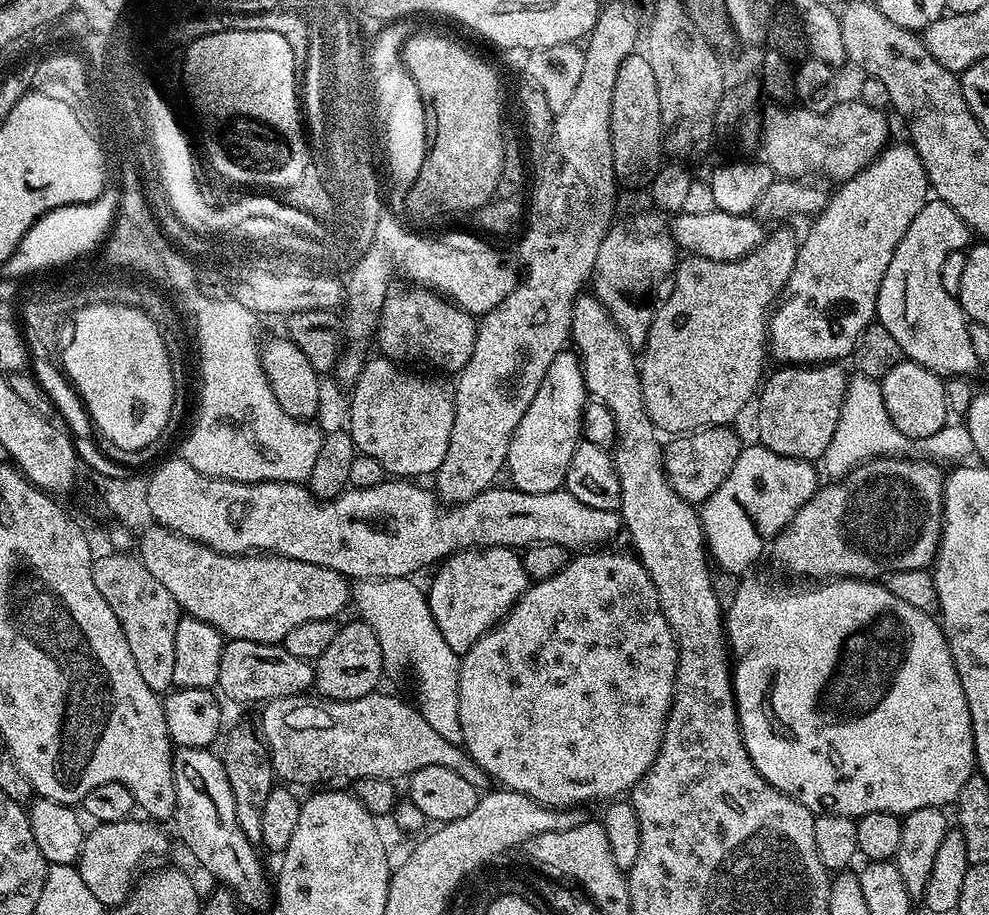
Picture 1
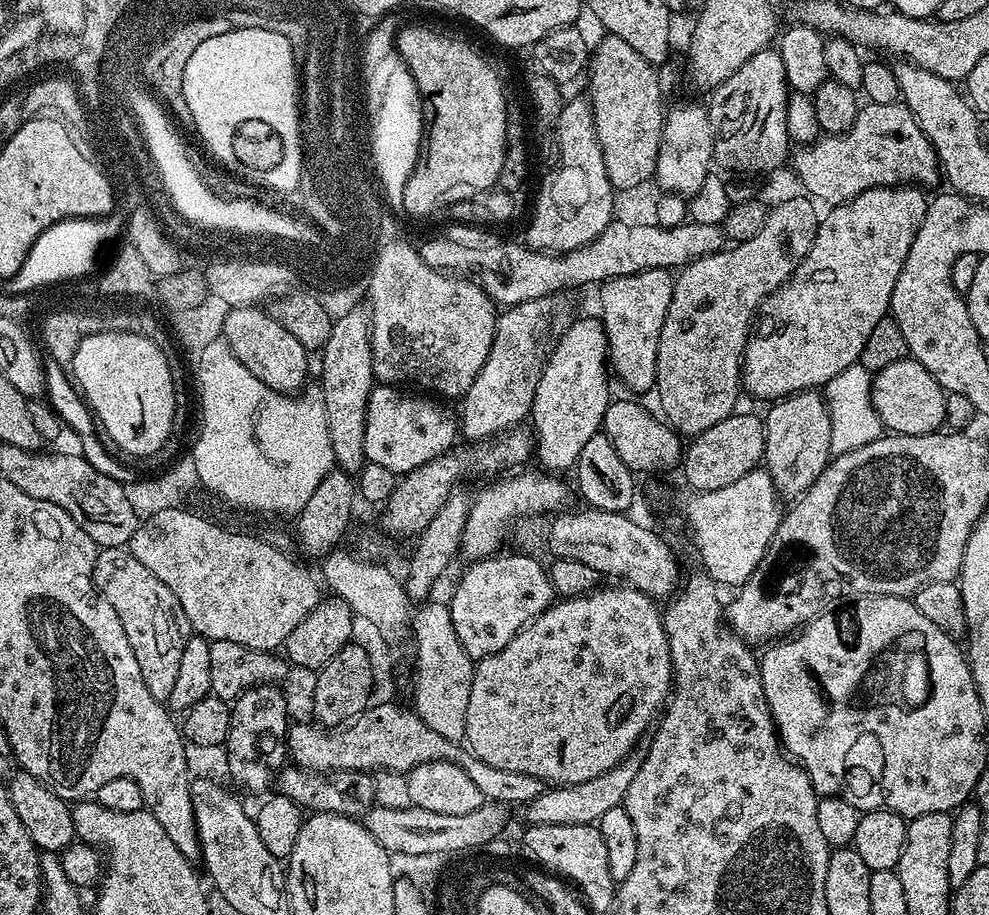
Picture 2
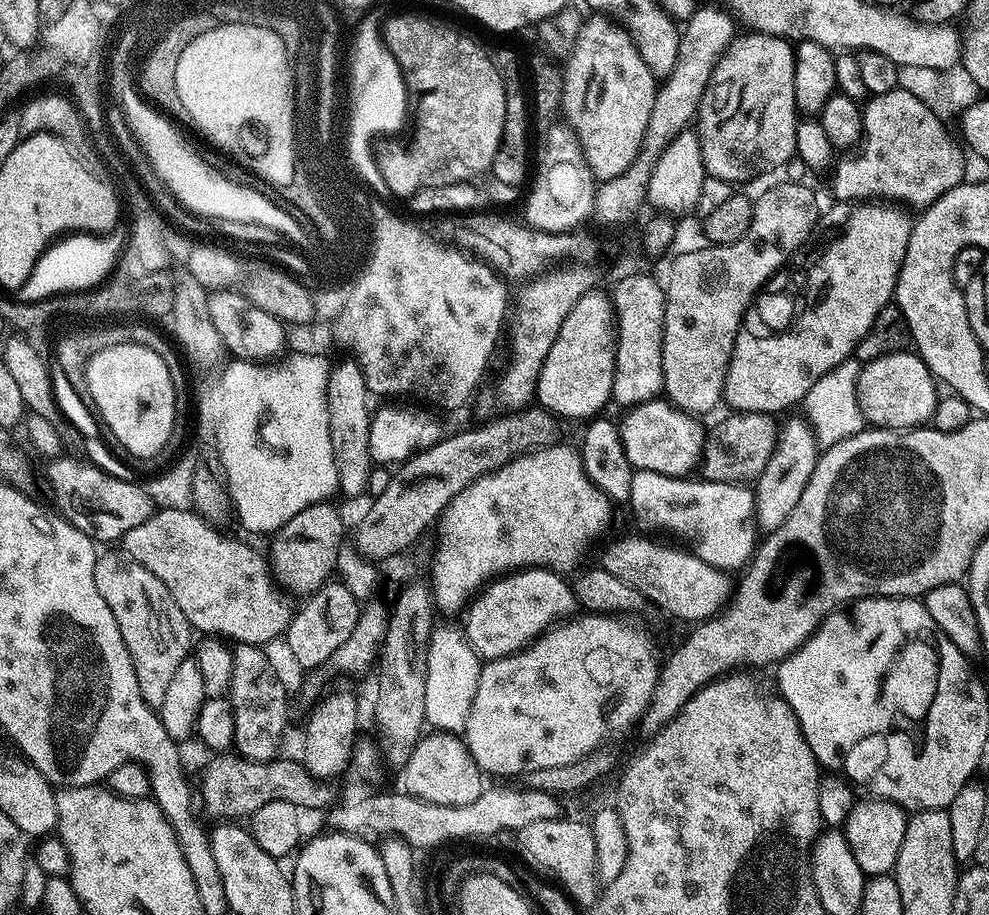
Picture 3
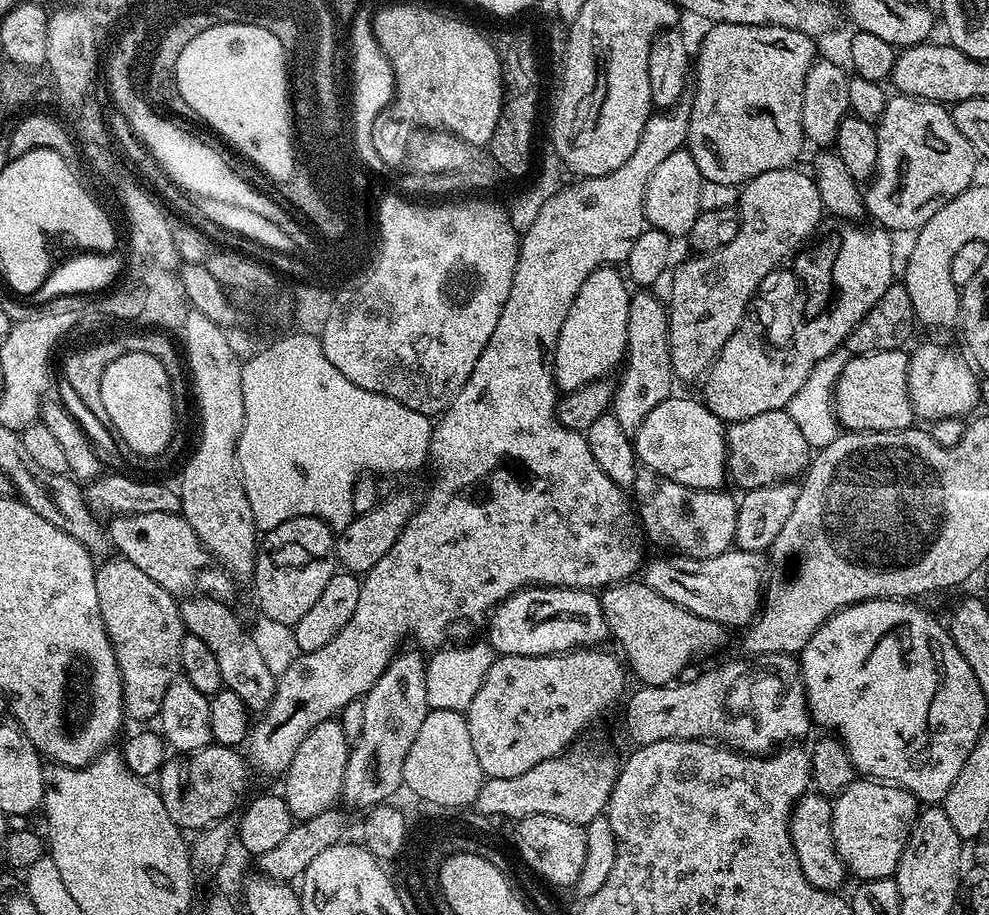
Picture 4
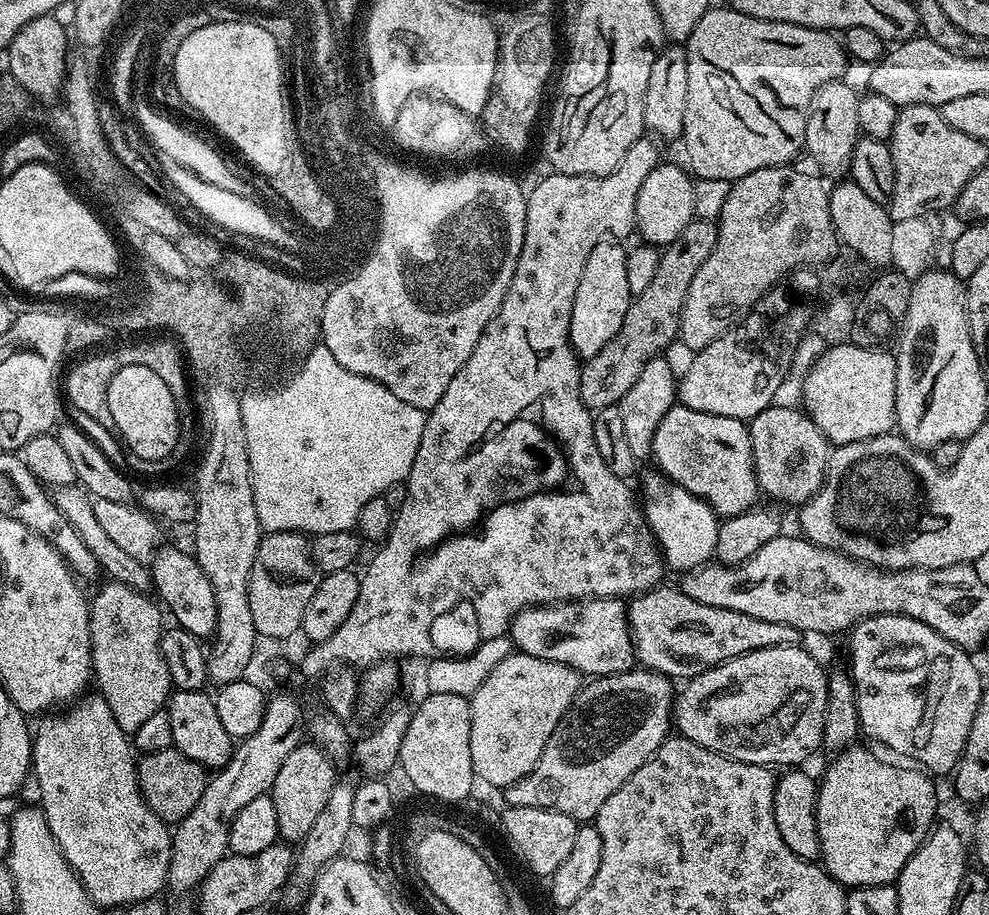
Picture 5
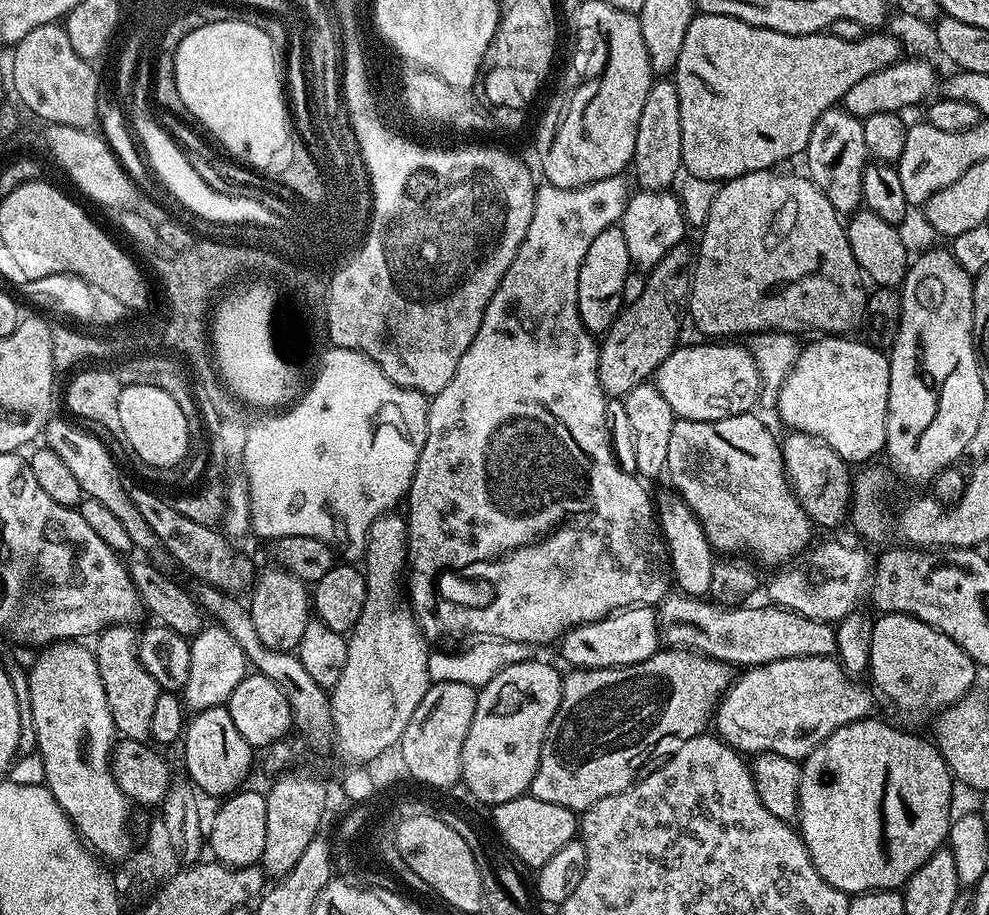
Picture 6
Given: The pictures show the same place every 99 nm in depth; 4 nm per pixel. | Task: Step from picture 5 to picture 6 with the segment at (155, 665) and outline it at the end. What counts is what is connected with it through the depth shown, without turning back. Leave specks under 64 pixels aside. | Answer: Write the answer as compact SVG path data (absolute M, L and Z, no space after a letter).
M127 623L105 628L95 637L94 655L98 662L98 674L102 678L102 690L106 690L112 724L117 733L126 740L147 741L150 737L150 718L162 689L142 666L136 653L137 633L132 633L128 628L131 627Z

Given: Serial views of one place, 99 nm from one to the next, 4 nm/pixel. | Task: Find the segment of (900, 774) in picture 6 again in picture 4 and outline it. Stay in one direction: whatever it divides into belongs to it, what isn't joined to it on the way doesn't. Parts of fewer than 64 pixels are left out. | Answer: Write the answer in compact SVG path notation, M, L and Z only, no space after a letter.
M857 778L852 781L850 786L846 786L846 790L840 793L839 796L832 800L832 833L834 834L834 846L838 850L838 854L842 858L845 869L849 873L852 872L857 877L857 881L863 882L865 880L886 880L889 879L895 873L898 862L902 858L902 850L906 846L908 841L908 835L912 833L912 826L916 823L916 817L918 815L918 801L916 797L911 796L904 788L897 788L895 784L887 782L881 782L871 778Z

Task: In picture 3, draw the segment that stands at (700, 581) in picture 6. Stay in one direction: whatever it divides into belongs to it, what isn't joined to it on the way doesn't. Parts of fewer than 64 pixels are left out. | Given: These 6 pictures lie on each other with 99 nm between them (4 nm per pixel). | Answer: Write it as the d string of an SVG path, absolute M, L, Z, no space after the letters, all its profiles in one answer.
M637 468L632 474L630 498L627 503L632 507L632 512L642 527L653 528L656 532L673 532L678 539L685 540L689 544L685 545L694 550L695 555L702 558L702 562L715 568L743 569L751 561L758 547L758 529L754 519L756 497L753 489L743 484L723 484L717 480L667 476L654 470Z

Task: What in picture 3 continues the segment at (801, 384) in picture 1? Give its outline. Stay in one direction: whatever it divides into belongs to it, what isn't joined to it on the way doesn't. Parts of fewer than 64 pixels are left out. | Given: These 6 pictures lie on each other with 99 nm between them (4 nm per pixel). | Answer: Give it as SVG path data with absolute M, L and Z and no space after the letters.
M805 419L788 420L781 423L776 438L776 448L770 454L762 474L754 482L756 497L756 527L761 533L767 534L778 530L782 522L798 506L798 498L802 498L802 490L806 490L806 482L810 482L810 474L814 474L818 449L812 429Z

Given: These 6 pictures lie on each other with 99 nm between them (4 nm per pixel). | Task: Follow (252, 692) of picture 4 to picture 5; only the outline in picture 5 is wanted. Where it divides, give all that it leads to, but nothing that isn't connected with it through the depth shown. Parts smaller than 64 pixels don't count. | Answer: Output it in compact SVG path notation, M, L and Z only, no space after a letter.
M161 547L150 561L150 571L155 595L167 611L168 608L172 611L172 616L176 619L173 621L190 634L201 638L211 637L216 631L218 618L214 586L210 586L210 578L202 566L198 566L195 555L191 551L183 552L180 548Z

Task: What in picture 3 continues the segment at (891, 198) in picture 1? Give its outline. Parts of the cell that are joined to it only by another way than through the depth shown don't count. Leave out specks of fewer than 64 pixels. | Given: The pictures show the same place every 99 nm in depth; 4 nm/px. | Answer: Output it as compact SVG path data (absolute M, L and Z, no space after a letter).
M856 202L849 208L852 209L844 216L844 229L835 237L840 243L840 246L836 246L836 254L829 250L825 254L830 254L830 258L821 260L834 262L842 252L850 250L856 270L852 274L848 270L842 274L844 264L840 270L834 270L830 274L830 280L836 282L832 284L832 294L824 296L822 305L800 326L794 326L789 336L757 342L746 329L740 327L724 379L722 400L725 405L729 404L729 409L777 414L783 408L792 408L795 404L797 407L810 386L822 378L822 374L834 370L834 366L855 353L856 343L864 337L866 330L870 330L870 326L874 326L874 318L878 318L880 311L893 303L896 275L900 273L904 261L912 224L896 206L885 206L880 202Z

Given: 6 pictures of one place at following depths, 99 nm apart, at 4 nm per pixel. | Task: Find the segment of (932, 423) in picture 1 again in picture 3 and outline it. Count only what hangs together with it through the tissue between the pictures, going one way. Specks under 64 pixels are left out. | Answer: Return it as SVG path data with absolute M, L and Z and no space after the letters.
M905 350L869 360L861 367L856 383L856 398L860 413L869 425L893 430L907 430L927 425L938 401L937 381L932 371L915 351Z

